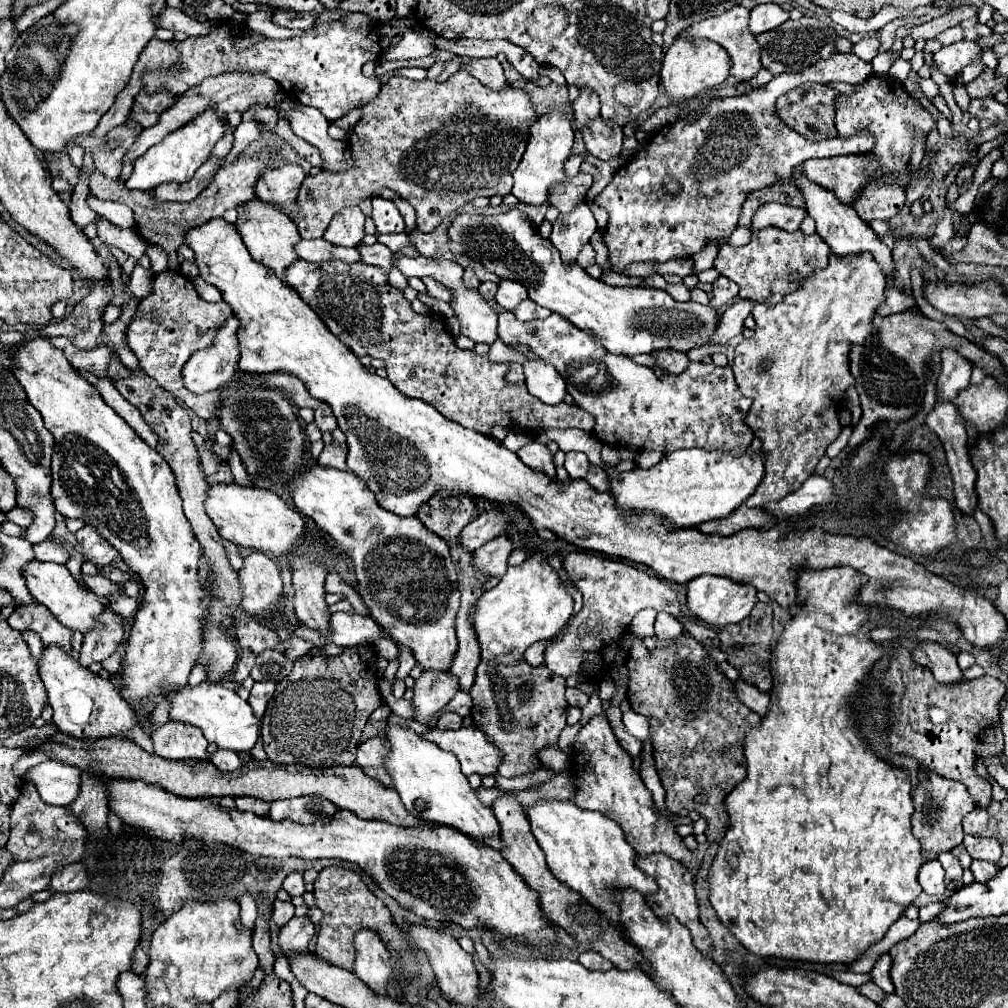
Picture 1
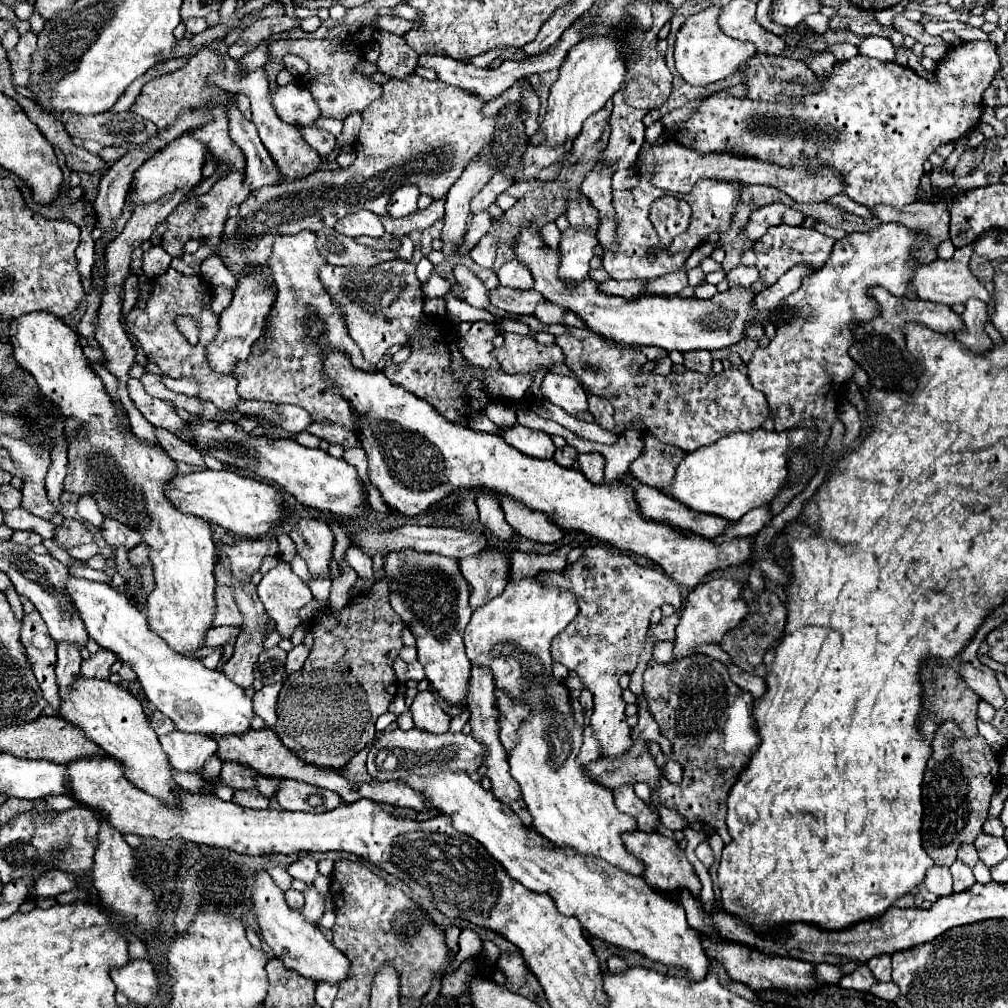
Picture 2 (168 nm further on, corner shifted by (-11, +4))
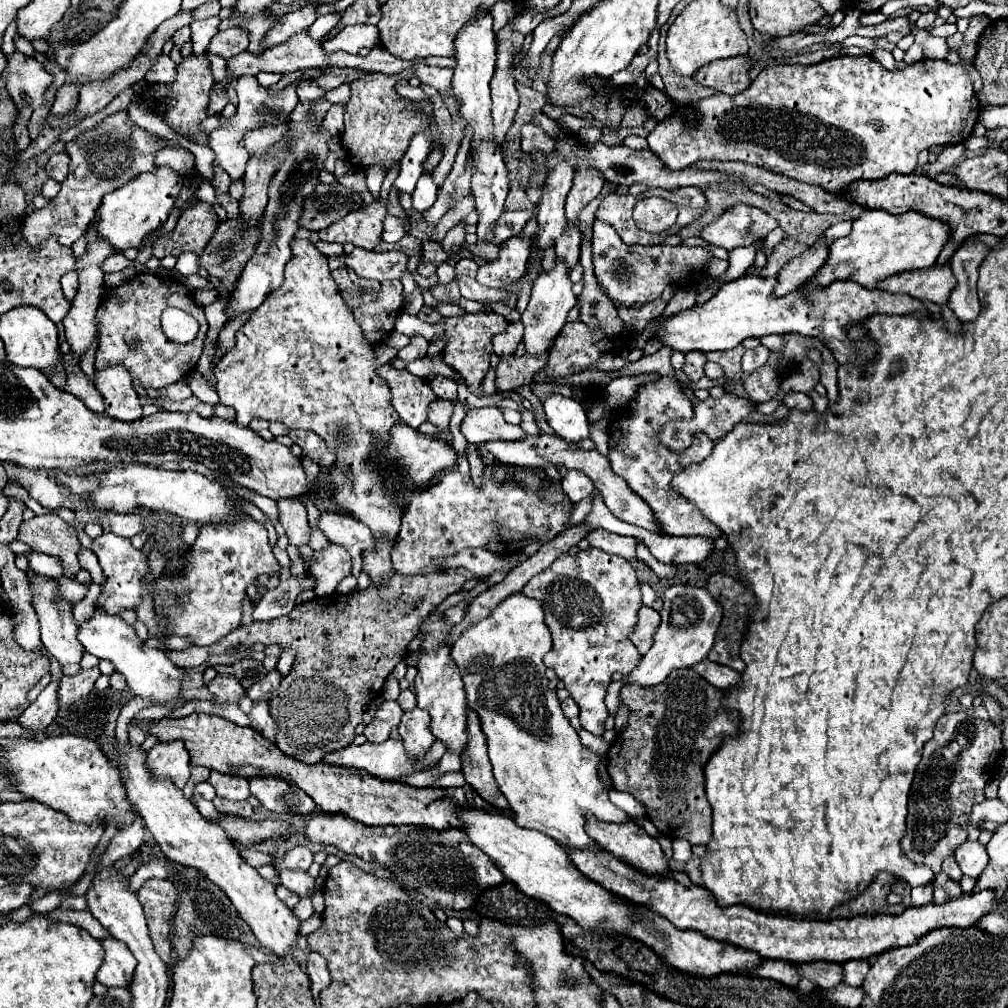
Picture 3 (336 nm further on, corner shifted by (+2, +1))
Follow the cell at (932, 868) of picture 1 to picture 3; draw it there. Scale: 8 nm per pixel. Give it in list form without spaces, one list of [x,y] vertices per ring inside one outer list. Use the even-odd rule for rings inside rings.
[[[932,883],[920,885],[920,887],[912,887],[912,905],[920,907],[920,905],[930,903],[932,901],[932,891],[934,891]]]

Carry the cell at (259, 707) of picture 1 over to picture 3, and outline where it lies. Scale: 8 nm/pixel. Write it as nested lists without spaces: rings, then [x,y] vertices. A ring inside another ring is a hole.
[[[264,699],[252,703],[252,709],[250,709],[248,717],[250,717],[250,727],[252,727],[252,729],[256,729],[256,731],[258,731],[260,735],[264,735],[266,739],[274,741],[274,737],[276,737],[276,723],[274,723],[274,719],[270,717],[270,713],[268,713],[268,703],[266,703]]]

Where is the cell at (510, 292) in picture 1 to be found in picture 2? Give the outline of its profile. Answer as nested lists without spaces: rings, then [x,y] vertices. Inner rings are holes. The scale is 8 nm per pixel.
[[[517,258],[505,262],[499,270],[497,270],[497,278],[501,282],[501,286],[509,286],[509,288],[519,288],[519,290],[529,290],[533,288],[533,276],[529,272],[529,268],[519,262]]]

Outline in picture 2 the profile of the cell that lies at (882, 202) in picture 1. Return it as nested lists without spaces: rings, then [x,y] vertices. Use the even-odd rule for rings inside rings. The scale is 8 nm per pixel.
[[[967,42],[951,48],[935,70],[935,80],[919,80],[919,76],[897,62],[881,62],[875,58],[855,56],[845,62],[837,62],[827,76],[817,76],[821,84],[819,92],[803,96],[797,104],[775,104],[749,98],[735,98],[731,94],[717,92],[703,98],[701,106],[685,120],[665,130],[665,136],[675,138],[679,144],[693,148],[701,154],[741,154],[761,162],[771,162],[783,168],[819,170],[827,168],[835,172],[843,182],[843,192],[863,204],[877,206],[889,204],[901,208],[917,200],[919,178],[923,164],[939,148],[939,144],[955,142],[973,132],[983,114],[983,92],[999,70],[999,56],[991,42]]]

